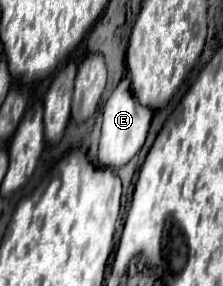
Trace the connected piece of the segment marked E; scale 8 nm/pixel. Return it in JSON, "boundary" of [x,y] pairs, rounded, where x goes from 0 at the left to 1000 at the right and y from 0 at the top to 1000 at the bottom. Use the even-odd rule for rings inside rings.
{"boundary":[[[561,262],[534,283],[534,297],[516,304],[516,318],[453,367],[453,402],[462,402],[462,437],[453,437],[453,493],[444,493],[444,577],[525,591],[632,528],[632,514],[650,500],[650,479],[659,479],[659,458],[668,458],[686,388],[668,374],[632,367],[596,339],[578,269]]]}

